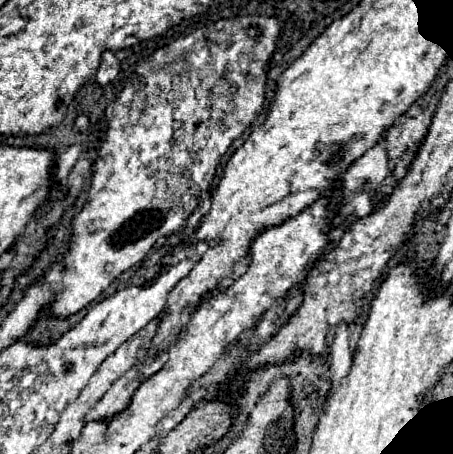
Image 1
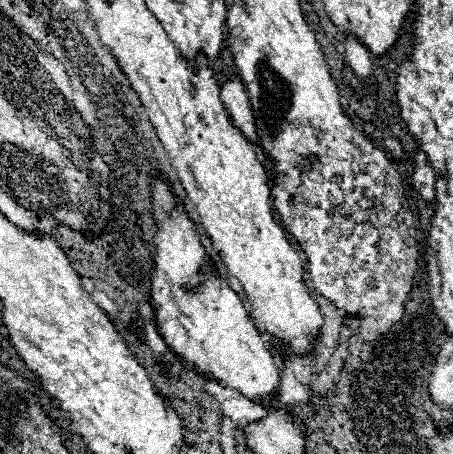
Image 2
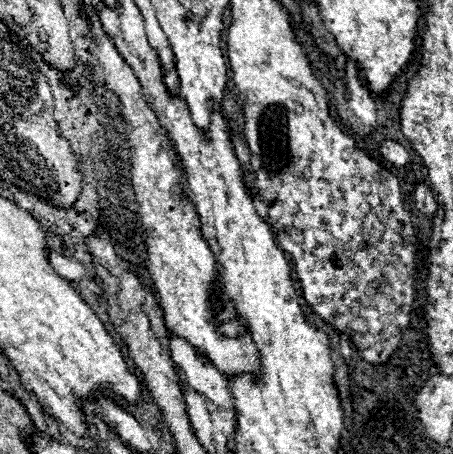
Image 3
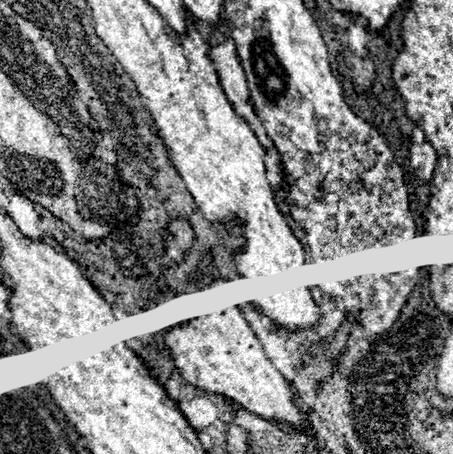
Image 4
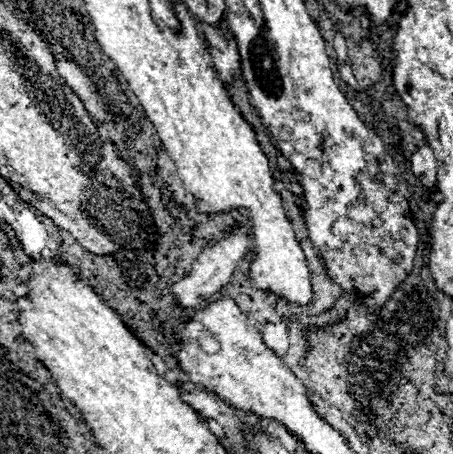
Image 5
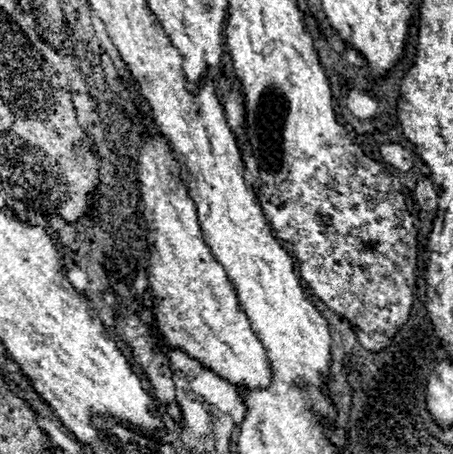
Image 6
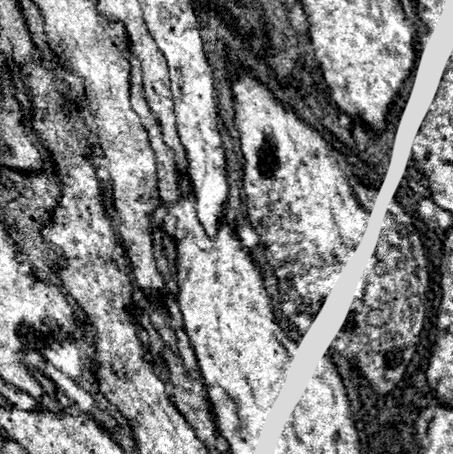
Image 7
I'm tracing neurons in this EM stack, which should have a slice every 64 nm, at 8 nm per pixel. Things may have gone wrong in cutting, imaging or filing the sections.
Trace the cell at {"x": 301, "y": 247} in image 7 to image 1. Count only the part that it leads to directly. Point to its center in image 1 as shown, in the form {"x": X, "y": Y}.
{"x": 180, "y": 115}

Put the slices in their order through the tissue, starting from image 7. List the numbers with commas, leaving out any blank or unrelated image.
7, 1, 3, 6, 2, 4, 5

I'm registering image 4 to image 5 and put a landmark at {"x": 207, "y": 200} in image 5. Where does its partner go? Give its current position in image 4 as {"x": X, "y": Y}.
{"x": 205, "y": 189}

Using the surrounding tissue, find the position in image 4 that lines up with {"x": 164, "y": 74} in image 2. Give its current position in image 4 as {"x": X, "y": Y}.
{"x": 161, "y": 62}

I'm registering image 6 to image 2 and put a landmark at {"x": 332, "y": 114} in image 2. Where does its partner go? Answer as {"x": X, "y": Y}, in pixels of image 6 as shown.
{"x": 330, "y": 117}

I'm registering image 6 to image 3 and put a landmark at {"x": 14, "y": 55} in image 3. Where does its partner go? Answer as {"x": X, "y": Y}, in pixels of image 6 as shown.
{"x": 16, "y": 52}

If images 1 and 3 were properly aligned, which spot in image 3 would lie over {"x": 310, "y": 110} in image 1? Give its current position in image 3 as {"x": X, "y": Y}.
{"x": 282, "y": 362}

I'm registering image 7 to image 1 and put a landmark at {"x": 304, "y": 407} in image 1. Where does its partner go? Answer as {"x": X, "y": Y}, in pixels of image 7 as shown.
{"x": 22, "y": 199}

